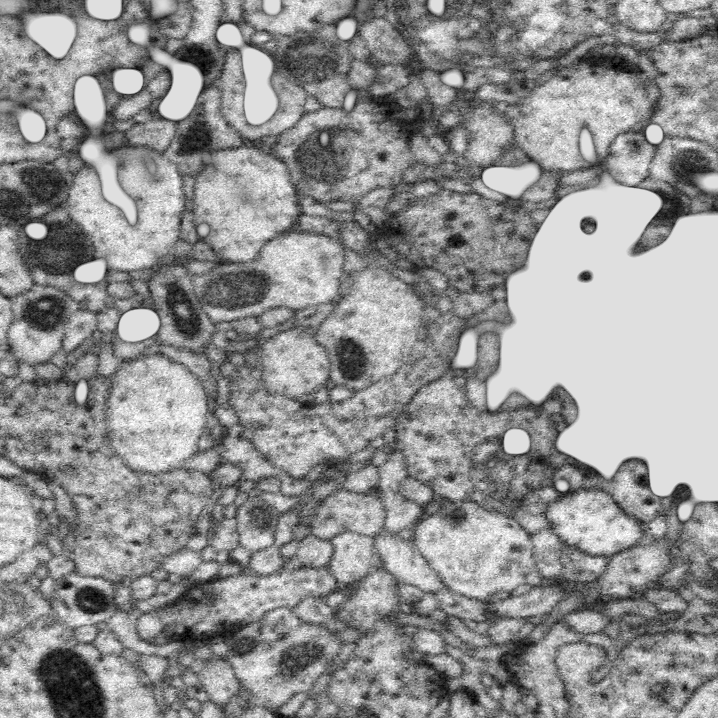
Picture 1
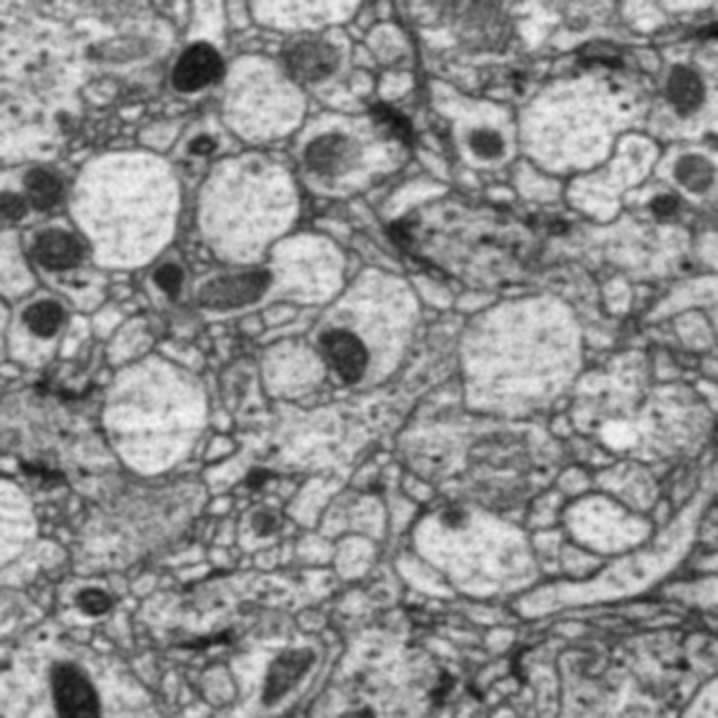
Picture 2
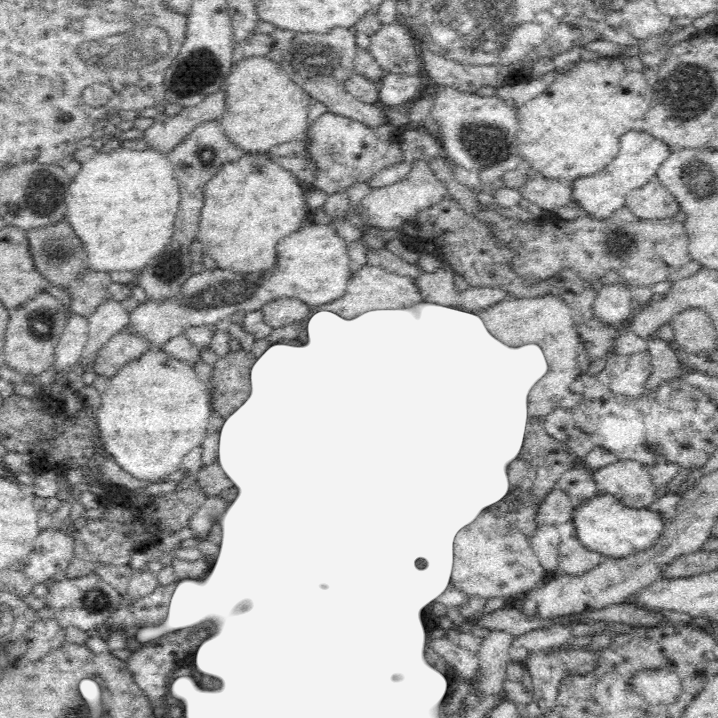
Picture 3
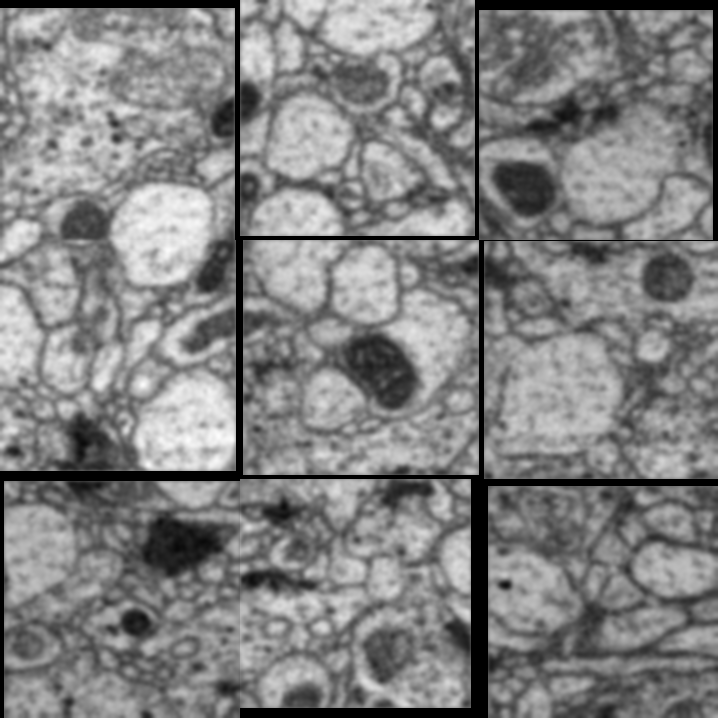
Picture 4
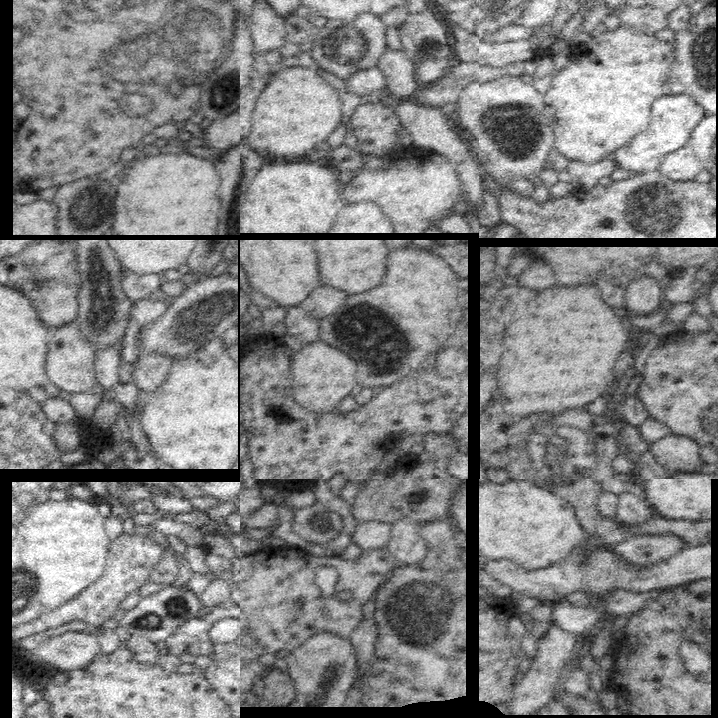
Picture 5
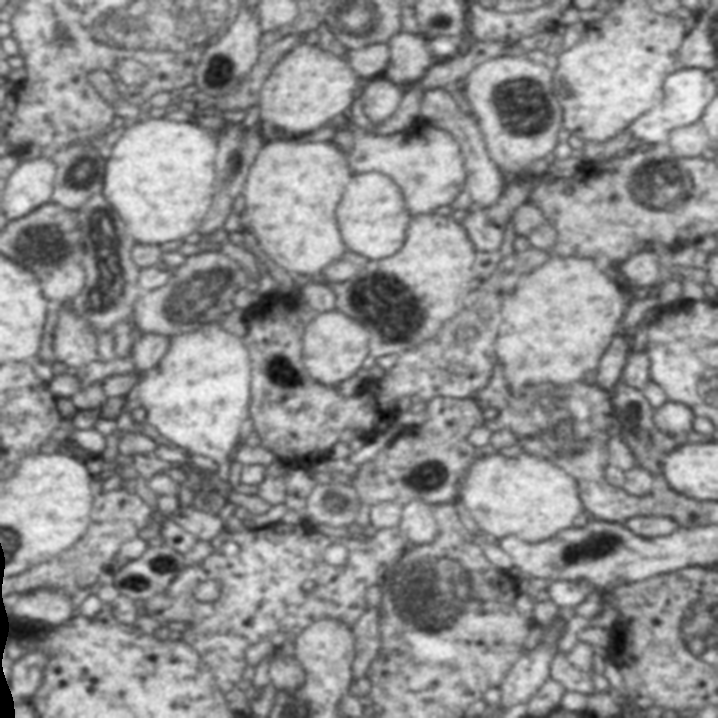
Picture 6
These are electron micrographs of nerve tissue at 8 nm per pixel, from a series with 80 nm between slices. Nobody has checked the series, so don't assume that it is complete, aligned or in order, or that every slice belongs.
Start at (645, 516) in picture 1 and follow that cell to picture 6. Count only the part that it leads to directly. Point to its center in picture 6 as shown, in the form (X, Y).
(674, 419)

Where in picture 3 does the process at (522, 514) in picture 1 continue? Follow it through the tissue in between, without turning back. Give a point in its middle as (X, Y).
(557, 509)

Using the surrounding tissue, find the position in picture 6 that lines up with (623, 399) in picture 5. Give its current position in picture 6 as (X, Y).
(623, 365)

